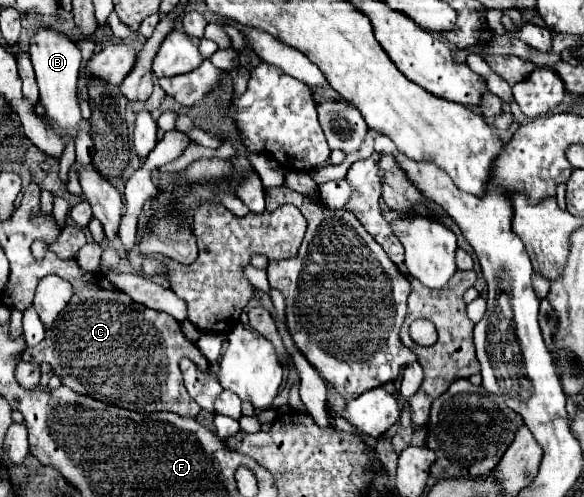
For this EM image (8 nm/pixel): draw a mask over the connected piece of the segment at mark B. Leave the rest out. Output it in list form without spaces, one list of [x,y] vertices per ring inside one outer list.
[[[36,25],[36,33],[30,35],[30,57],[36,71],[40,99],[44,103],[46,117],[62,133],[76,131],[82,121],[82,113],[78,107],[78,89],[76,89],[80,61],[82,61],[80,49],[64,33],[58,33],[46,25]]]

